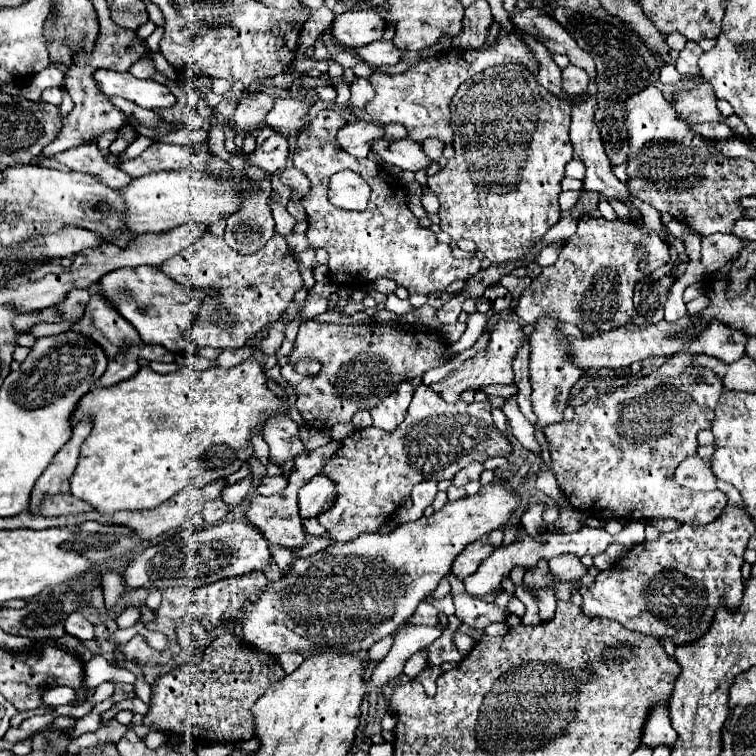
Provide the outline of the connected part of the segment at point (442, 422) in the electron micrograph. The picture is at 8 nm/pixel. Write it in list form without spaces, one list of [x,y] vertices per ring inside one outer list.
[[[421,384],[415,388],[415,394],[413,394],[413,400],[409,404],[403,424],[393,434],[387,434],[373,426],[365,430],[355,430],[351,436],[347,436],[341,442],[341,448],[337,450],[337,454],[331,456],[331,462],[323,464],[321,474],[329,476],[335,482],[337,498],[333,502],[333,508],[319,514],[317,520],[327,528],[329,536],[335,542],[355,540],[363,532],[379,532],[381,524],[385,524],[395,514],[395,510],[411,494],[411,488],[415,484],[425,482],[425,480],[435,480],[435,482],[453,480],[453,476],[461,468],[469,466],[471,462],[483,464],[487,458],[509,456],[511,452],[513,452],[511,440],[503,436],[493,424],[489,402],[467,404],[461,400],[457,404],[447,404],[429,386]]]

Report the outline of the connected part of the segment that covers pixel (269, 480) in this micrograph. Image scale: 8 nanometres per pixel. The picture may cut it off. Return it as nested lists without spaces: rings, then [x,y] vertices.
[[[265,476],[259,484],[257,484],[257,492],[259,494],[263,494],[263,496],[271,496],[271,494],[275,494],[275,492],[281,492],[281,490],[285,490],[285,486],[287,486],[287,478],[283,478],[283,476]]]

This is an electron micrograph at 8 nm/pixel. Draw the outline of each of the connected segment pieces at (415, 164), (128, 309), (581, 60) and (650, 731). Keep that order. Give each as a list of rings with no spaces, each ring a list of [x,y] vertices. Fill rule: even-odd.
[[[403,138],[403,142],[387,142],[387,140],[377,140],[373,144],[373,152],[379,154],[385,162],[399,166],[401,170],[427,170],[433,160],[423,152],[421,142],[415,142],[411,138]]]
[[[153,266],[113,270],[111,274],[107,274],[105,278],[97,282],[97,288],[99,288],[97,292],[103,294],[121,312],[121,316],[127,318],[137,328],[143,342],[161,344],[171,352],[181,352],[187,346],[191,346],[191,342],[187,342],[185,332],[199,304],[205,298],[203,292],[193,294],[193,290],[187,290],[185,286],[173,282],[159,268],[153,268]],[[141,306],[147,310],[145,314],[139,312]]]
[[[527,8],[523,12],[515,10],[511,16],[511,22],[515,28],[527,34],[533,34],[537,40],[541,40],[549,48],[549,52],[569,56],[571,64],[583,68],[589,74],[591,84],[595,84],[597,70],[595,70],[593,58],[575,44],[575,40],[563,30],[559,22],[555,22],[555,18],[539,12],[539,8]]]
[[[655,702],[655,706],[651,706],[651,714],[647,714],[647,722],[643,726],[643,744],[649,746],[657,746],[657,744],[665,744],[665,746],[673,746],[675,744],[675,730],[671,728],[671,720],[669,720],[669,704],[667,702]]]

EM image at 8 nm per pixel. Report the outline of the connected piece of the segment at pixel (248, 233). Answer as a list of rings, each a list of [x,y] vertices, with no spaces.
[[[259,180],[255,184],[259,186],[259,194],[251,194],[251,198],[247,198],[247,202],[227,218],[225,242],[239,254],[261,250],[275,234],[275,222],[267,204],[271,196],[271,180]]]

